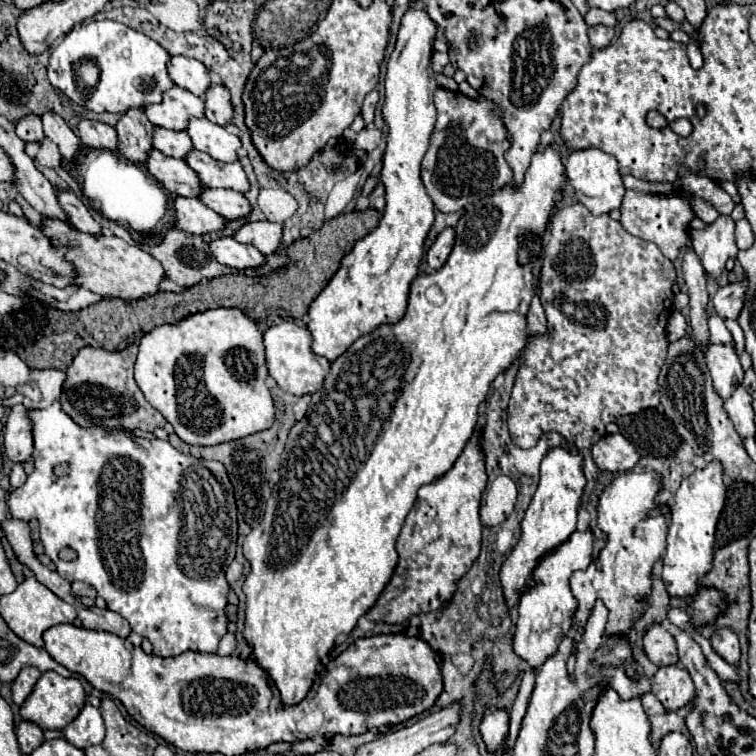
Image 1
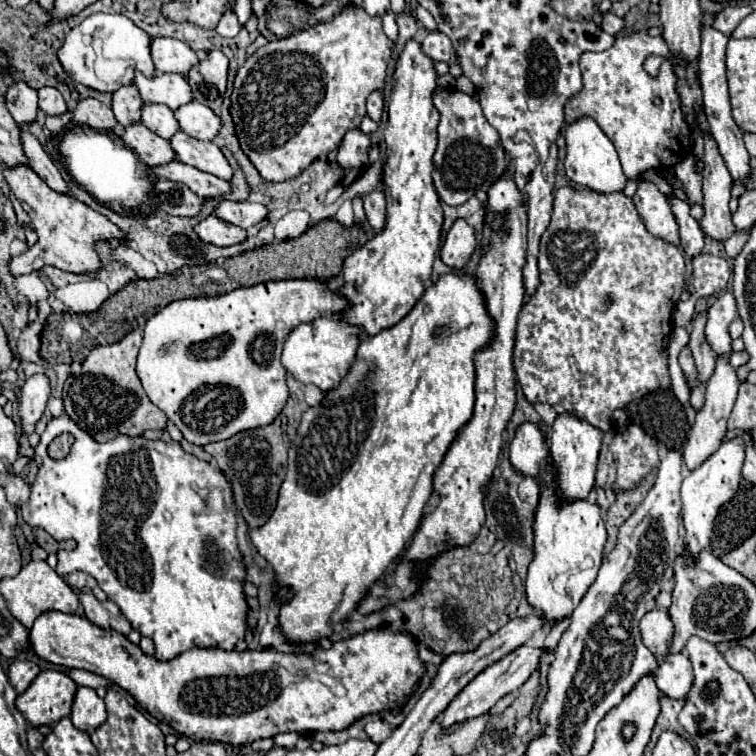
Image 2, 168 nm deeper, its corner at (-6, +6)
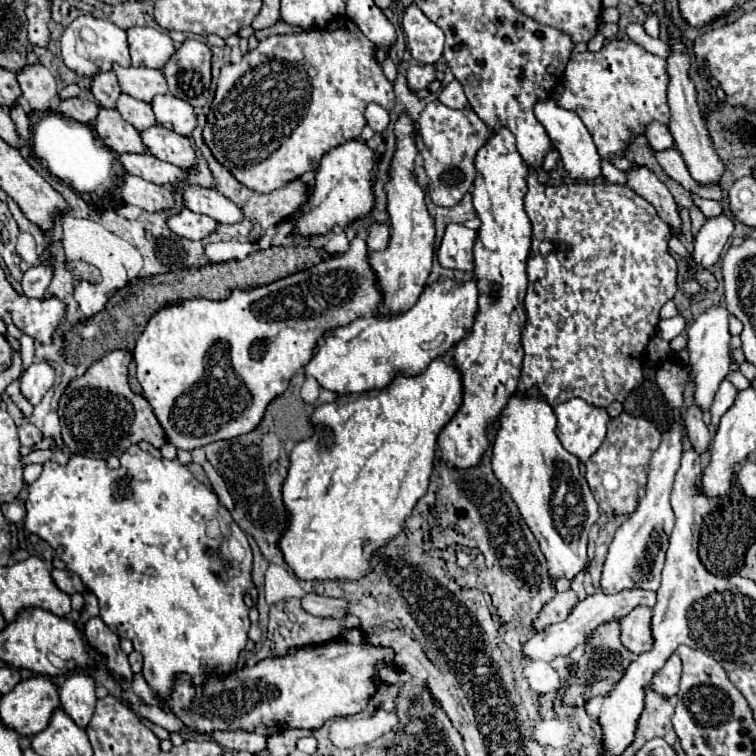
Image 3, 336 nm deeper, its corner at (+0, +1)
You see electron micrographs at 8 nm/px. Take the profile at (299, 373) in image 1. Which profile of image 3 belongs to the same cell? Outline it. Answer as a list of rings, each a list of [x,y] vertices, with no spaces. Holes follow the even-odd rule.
[[[439,278],[435,284],[425,286],[417,304],[399,316],[367,316],[357,318],[347,326],[329,330],[317,342],[317,352],[303,366],[305,376],[315,378],[319,386],[337,394],[359,394],[367,390],[385,388],[399,372],[419,374],[429,362],[447,350],[451,350],[463,336],[469,334],[477,312],[477,286],[475,280],[453,288],[451,278]],[[439,334],[445,334],[441,346],[423,350],[423,344],[433,342]]]

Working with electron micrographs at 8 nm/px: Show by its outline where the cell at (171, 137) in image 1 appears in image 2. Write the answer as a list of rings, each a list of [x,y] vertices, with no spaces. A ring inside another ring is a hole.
[[[143,103],[141,123],[163,139],[171,139],[179,131],[179,125],[175,125],[173,111],[167,105],[159,103]]]

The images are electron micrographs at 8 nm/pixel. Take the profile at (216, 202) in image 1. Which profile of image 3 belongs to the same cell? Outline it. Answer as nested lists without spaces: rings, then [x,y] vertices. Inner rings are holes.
[[[121,154],[119,160],[129,174],[153,182],[157,186],[177,186],[187,176],[187,172],[183,172],[179,166],[153,158],[153,154]]]

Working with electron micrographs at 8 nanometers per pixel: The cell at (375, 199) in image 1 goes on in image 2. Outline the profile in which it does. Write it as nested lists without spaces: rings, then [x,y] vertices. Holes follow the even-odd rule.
[[[383,191],[369,193],[367,197],[363,197],[363,205],[365,205],[365,215],[367,215],[369,227],[375,233],[383,231],[383,225],[385,225],[385,193]]]

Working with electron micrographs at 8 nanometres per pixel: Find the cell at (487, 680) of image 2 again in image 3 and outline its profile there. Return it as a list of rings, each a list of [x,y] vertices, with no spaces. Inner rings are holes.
[[[599,588],[589,594],[583,602],[579,602],[575,608],[573,608],[573,614],[569,614],[567,620],[559,622],[559,624],[553,624],[541,632],[535,632],[525,644],[523,644],[523,656],[531,662],[537,662],[537,660],[543,660],[543,662],[551,662],[555,660],[557,656],[567,656],[569,652],[573,652],[581,642],[583,638],[589,638],[591,630],[611,618],[621,618],[625,614],[629,614],[629,610],[635,610],[637,606],[649,606],[653,608],[657,602],[657,596],[655,592],[649,592],[649,590],[625,590],[625,592],[619,592],[619,594],[613,594],[613,596],[605,596]]]

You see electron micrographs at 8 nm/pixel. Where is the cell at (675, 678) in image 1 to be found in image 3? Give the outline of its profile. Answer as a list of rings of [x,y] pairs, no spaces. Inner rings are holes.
[[[673,654],[667,660],[667,664],[653,676],[651,688],[663,698],[673,698],[679,690],[679,680],[681,680],[681,660],[677,654]]]

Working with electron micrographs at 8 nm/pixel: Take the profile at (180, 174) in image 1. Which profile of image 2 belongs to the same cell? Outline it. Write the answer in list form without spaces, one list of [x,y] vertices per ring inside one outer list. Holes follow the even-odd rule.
[[[143,123],[127,125],[121,139],[149,167],[163,165],[163,163],[175,159],[175,153],[171,153],[169,141],[165,141],[159,135],[151,133]]]

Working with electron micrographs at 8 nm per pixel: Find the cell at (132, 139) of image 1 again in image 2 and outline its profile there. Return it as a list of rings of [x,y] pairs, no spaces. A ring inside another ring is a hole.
[[[133,83],[119,87],[117,91],[113,91],[111,95],[111,109],[115,113],[115,119],[127,127],[129,123],[139,121],[139,109],[143,105],[143,99],[139,97],[139,91],[135,89]]]

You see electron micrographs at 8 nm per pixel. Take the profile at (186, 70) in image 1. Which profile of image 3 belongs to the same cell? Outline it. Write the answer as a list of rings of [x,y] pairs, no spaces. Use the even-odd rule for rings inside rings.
[[[131,28],[127,30],[129,48],[131,48],[131,66],[155,68],[161,70],[169,58],[173,58],[175,44],[173,40],[155,28]]]

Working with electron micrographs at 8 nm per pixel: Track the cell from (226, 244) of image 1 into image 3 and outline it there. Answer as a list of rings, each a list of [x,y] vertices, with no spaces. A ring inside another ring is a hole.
[[[183,208],[181,214],[171,216],[167,220],[167,224],[177,236],[187,238],[187,240],[203,240],[217,230],[217,222],[213,218],[203,216],[203,214],[195,214],[187,208]]]

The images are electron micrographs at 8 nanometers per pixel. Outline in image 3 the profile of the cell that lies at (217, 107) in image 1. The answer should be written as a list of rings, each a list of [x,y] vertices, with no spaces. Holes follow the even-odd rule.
[[[185,40],[163,74],[175,98],[203,108],[211,94],[211,48],[201,40]]]

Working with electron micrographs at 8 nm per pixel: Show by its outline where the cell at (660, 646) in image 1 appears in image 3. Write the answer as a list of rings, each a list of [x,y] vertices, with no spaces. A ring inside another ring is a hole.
[[[635,608],[631,614],[621,618],[621,642],[633,654],[643,654],[653,648],[653,634],[651,634],[651,608]]]

